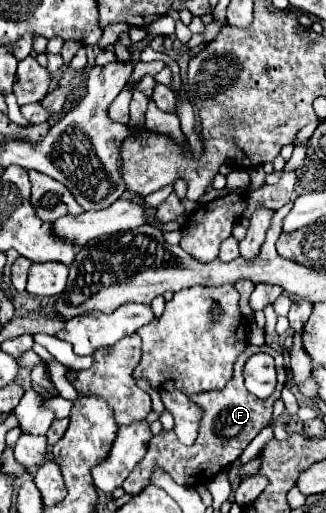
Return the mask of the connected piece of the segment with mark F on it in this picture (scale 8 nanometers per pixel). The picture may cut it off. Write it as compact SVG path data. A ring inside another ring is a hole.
M247 345L245 351L237 357L237 363L235 363L235 375L233 379L229 381L229 385L225 385L225 389L221 391L213 391L213 393L201 393L197 397L191 397L193 403L201 405L205 409L205 417L201 419L201 427L199 427L199 437L197 441L187 447L187 445L181 445L177 435L173 431L161 431L159 435L155 435L151 441L149 441L149 449L147 449L147 455L137 463L137 467L131 471L131 475L125 479L125 485L123 489L131 495L137 495L143 487L149 485L149 477L151 477L151 471L153 467L163 467L167 473L171 473L171 477L179 483L179 485L185 485L185 487L197 487L197 485L207 485L209 479L213 479L217 473L221 473L223 469L227 469L229 465L233 465L241 453L245 451L245 447L253 441L253 437L269 425L271 421L271 415L273 415L273 405L275 401L281 397L281 389L285 385L285 357L271 349L269 345L263 345L263 347L257 347L257 345ZM253 353L269 353L273 359L275 359L275 369L277 369L277 387L275 387L275 393L267 399L259 399L255 397L253 393L249 393L245 389L245 383L243 383L243 367L247 363L247 359L253 355Z

